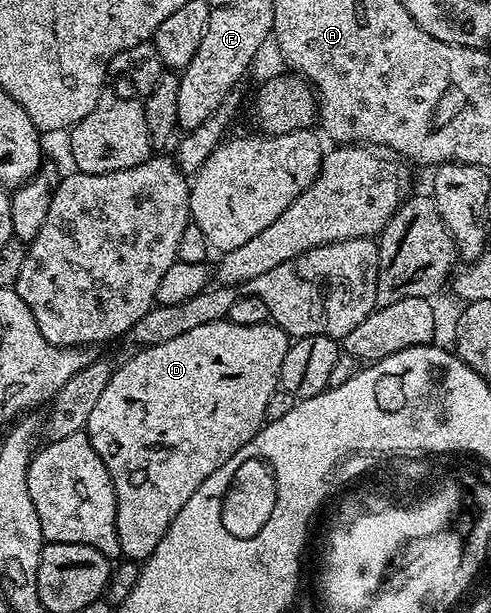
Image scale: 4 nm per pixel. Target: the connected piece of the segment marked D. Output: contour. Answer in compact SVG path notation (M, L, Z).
M219 319L210 325L198 325L198 329L190 329L190 333L182 333L182 337L174 337L174 341L166 341L162 345L140 349L132 360L126 361L125 364L113 370L106 389L102 389L102 397L98 397L98 401L90 413L86 434L94 453L98 453L98 457L102 457L102 465L106 465L106 469L110 473L110 481L114 485L118 545L120 555L125 560L143 561L152 556L158 541L162 541L166 529L172 524L174 517L178 517L182 505L186 505L186 501L190 501L190 497L194 497L198 485L202 485L202 481L206 481L206 477L210 477L210 473L214 473L214 469L226 465L226 461L230 461L230 457L234 457L234 453L238 453L238 449L242 449L242 445L246 445L258 434L266 422L264 417L266 404L280 387L280 370L282 361L286 361L289 346L290 336L271 321L258 325L234 325L227 319Z

